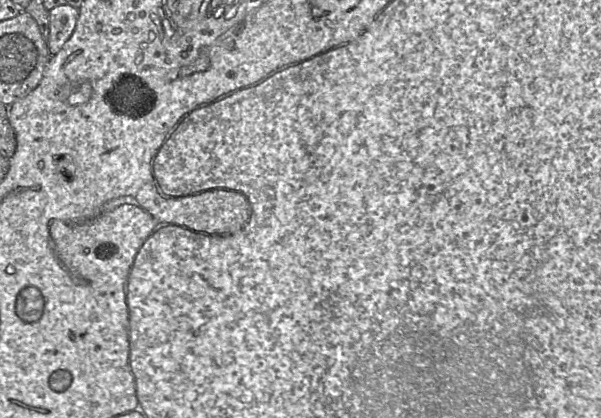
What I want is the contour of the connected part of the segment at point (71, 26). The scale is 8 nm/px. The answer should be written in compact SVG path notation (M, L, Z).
M62 5L49 11L49 28L46 38L51 56L56 55L74 32L79 9Z

